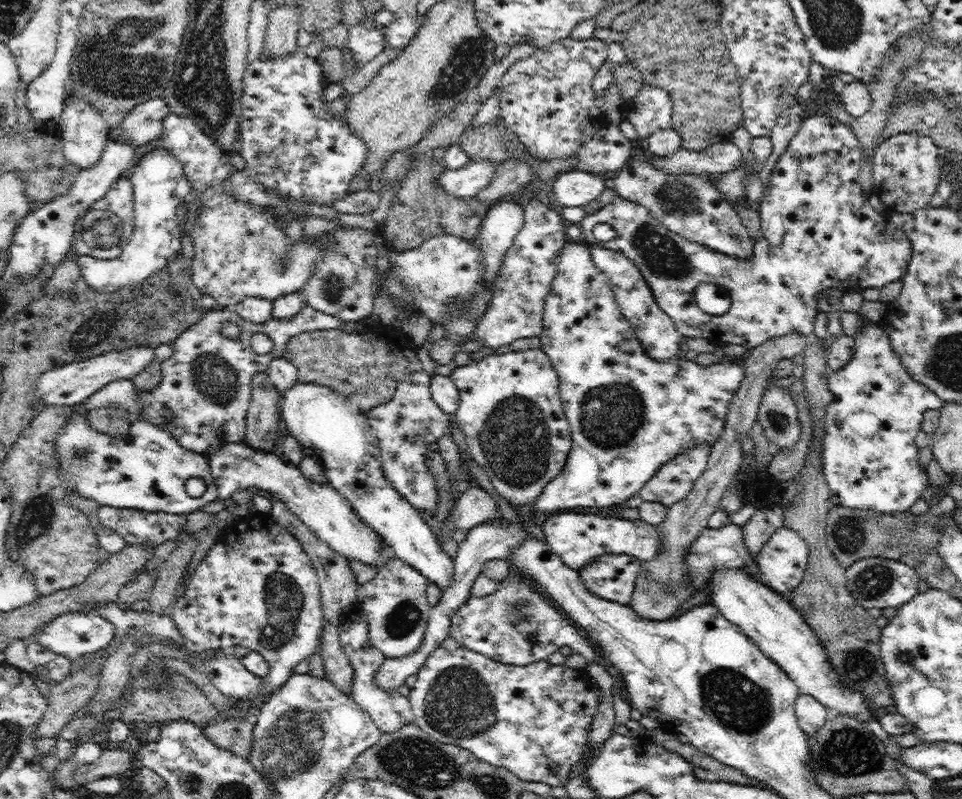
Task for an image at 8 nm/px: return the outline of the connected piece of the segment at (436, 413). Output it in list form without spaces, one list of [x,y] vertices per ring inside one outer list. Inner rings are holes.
[[[423,371],[408,375],[388,402],[371,408],[365,415],[379,439],[379,454],[384,475],[414,508],[422,513],[431,512],[436,515],[440,494],[436,489],[434,476],[426,467],[426,453],[435,447],[440,438],[449,434],[452,416],[442,411],[434,402],[430,390],[431,378]]]

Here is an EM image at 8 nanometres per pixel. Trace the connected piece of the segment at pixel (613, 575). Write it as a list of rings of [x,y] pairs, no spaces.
[[[602,554],[578,573],[592,594],[628,605],[640,565],[641,561],[629,554]]]

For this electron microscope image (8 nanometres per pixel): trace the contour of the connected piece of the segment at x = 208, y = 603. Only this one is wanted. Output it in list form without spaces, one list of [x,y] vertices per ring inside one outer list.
[[[250,512],[246,517],[237,518],[230,525],[226,525],[224,534],[219,541],[208,551],[208,554],[200,561],[196,567],[194,574],[190,576],[190,582],[186,586],[183,596],[177,599],[175,605],[170,610],[171,617],[175,620],[176,628],[183,640],[183,646],[190,652],[202,652],[206,650],[225,649],[230,651],[235,645],[246,646],[252,651],[258,651],[269,664],[268,674],[263,678],[263,687],[258,695],[248,697],[250,702],[261,700],[264,702],[268,699],[274,690],[278,690],[284,683],[290,679],[294,666],[302,660],[310,659],[311,656],[319,649],[321,633],[323,632],[323,622],[325,621],[323,610],[321,607],[321,592],[317,580],[317,572],[313,562],[306,554],[302,543],[292,536],[292,533],[278,521],[274,520],[271,513]]]

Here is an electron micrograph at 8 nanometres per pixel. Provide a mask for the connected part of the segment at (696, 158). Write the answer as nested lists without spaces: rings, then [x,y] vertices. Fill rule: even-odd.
[[[733,141],[716,143],[703,151],[680,147],[667,157],[652,156],[652,163],[658,170],[670,174],[709,175],[730,172],[743,166],[742,153]]]

